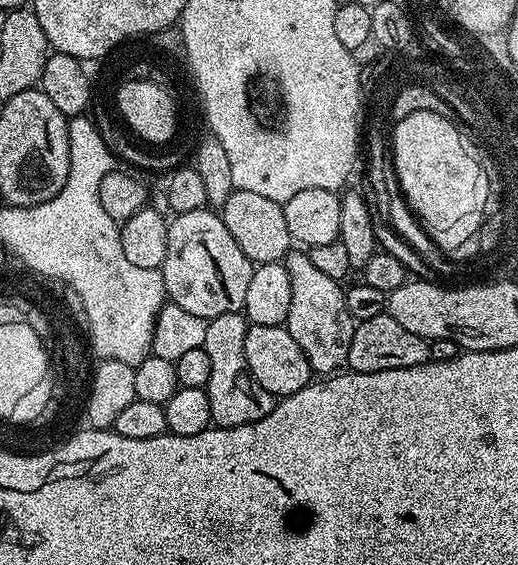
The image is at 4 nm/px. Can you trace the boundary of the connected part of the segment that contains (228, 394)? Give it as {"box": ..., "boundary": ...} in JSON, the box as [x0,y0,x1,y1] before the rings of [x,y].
{"box":[204,312,275,428],"boundary":[[[241,312],[219,314],[207,321],[207,338],[205,349],[207,359],[211,361],[211,378],[204,388],[211,402],[211,418],[218,428],[234,428],[251,422],[259,422],[259,418],[267,418],[271,414],[275,397],[250,374],[245,357],[245,339],[250,323]]]}

